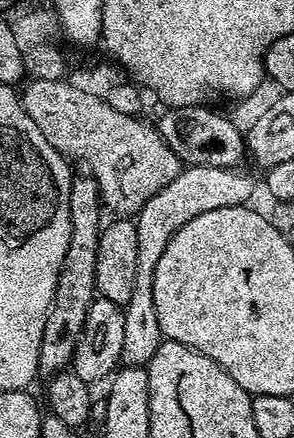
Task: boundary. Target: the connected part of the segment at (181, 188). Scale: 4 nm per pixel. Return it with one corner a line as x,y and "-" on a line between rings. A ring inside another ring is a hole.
212,166
184,167
163,189
150,197
136,214
137,228
137,280
133,284
133,296
123,306
125,316
125,344
122,361
129,366
146,367
148,360
157,352
161,341
157,324
157,308
153,304
153,276
157,272
157,260
169,248
169,240
177,232
204,212
217,208
229,208
250,203
255,182
239,168
213,168

